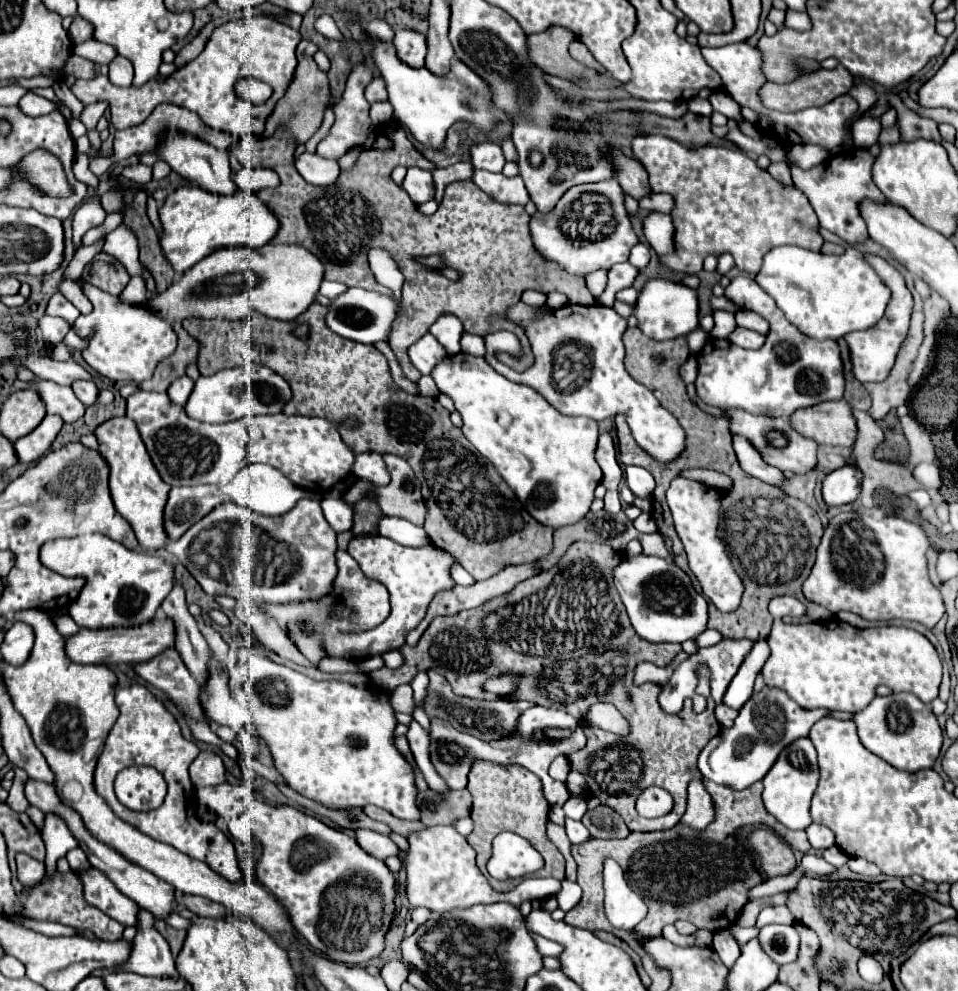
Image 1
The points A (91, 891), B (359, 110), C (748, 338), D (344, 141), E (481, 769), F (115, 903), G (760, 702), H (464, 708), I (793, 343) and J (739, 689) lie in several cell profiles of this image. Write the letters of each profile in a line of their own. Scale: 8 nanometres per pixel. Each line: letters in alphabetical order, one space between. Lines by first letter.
A F
B D
C
E
G
H
I
J

